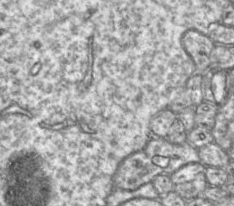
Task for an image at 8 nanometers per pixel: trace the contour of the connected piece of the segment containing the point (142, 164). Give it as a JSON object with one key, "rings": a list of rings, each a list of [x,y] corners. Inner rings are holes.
{"rings":[[[151,136],[144,148],[118,165],[113,176],[114,189],[135,190],[157,175],[171,175],[184,165],[199,161],[198,149],[190,143],[173,144],[164,137]]]}

